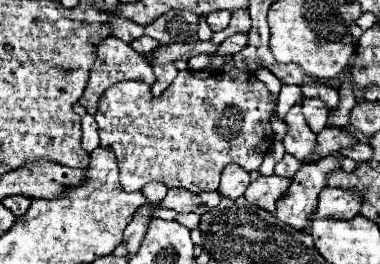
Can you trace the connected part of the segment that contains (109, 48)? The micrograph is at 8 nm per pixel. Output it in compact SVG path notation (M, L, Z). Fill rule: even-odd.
M109 36L109 38L105 38L105 40L101 40L101 44L97 46L97 58L95 58L95 62L93 62L93 66L91 66L89 82L87 82L87 86L85 86L83 96L79 98L79 104L81 104L89 114L95 114L95 112L97 112L97 104L99 104L99 100L101 100L101 94L103 94L109 86L113 86L113 84L117 84L117 82L121 82L121 80L137 80L137 82L145 82L145 84L153 86L155 76L153 76L151 64L145 64L145 60L141 60L141 56L139 56L129 44L125 44L125 42L119 40L119 38Z

